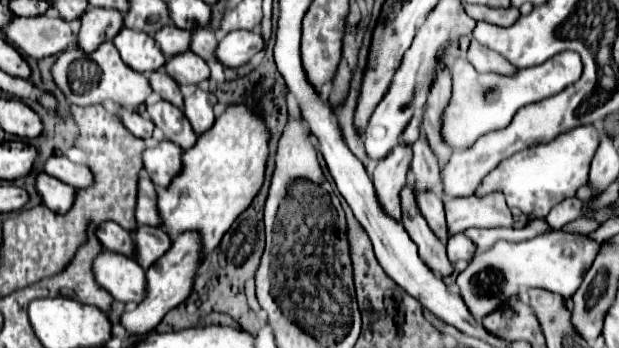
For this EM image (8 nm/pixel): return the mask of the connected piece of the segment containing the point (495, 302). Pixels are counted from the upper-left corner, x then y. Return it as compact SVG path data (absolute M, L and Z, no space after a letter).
M562 229L522 243L498 241L490 251L476 253L470 265L458 275L456 283L470 313L478 321L482 321L482 317L492 313L504 301L518 295L520 287L546 287L548 291L560 293L562 297L570 299L580 287L598 249L600 245L592 237L566 233Z

